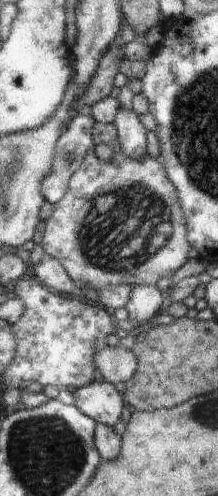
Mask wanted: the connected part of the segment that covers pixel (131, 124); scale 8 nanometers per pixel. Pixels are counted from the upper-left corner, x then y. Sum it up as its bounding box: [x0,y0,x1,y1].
[114,108,147,161]

